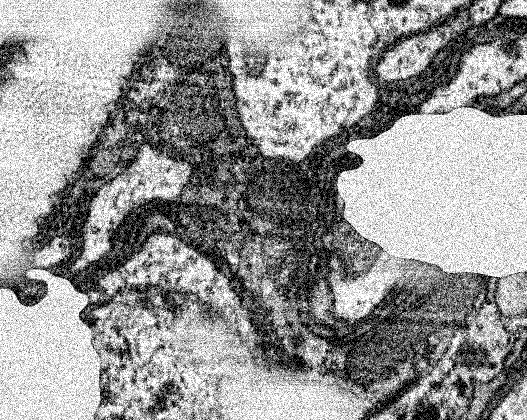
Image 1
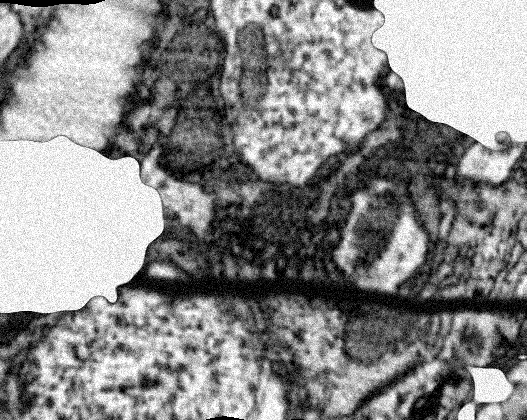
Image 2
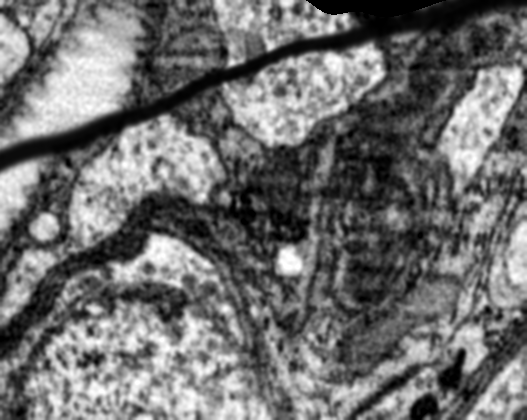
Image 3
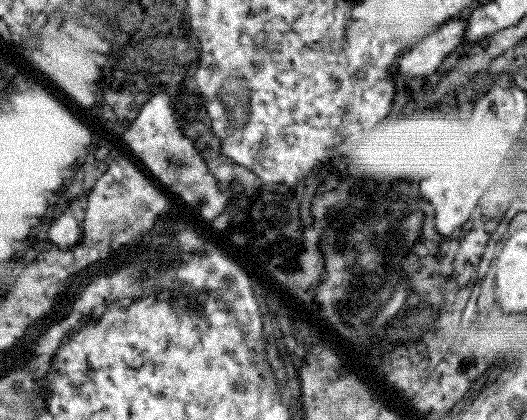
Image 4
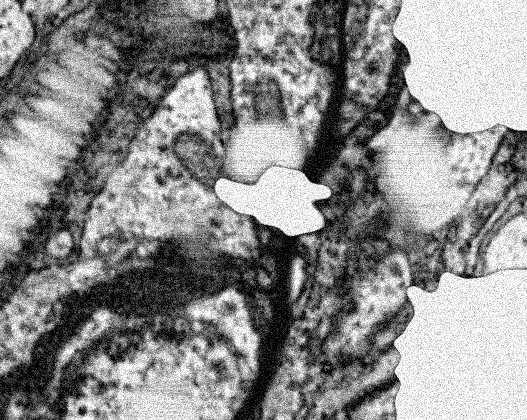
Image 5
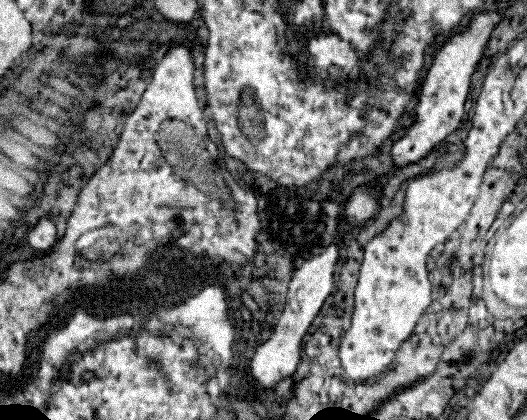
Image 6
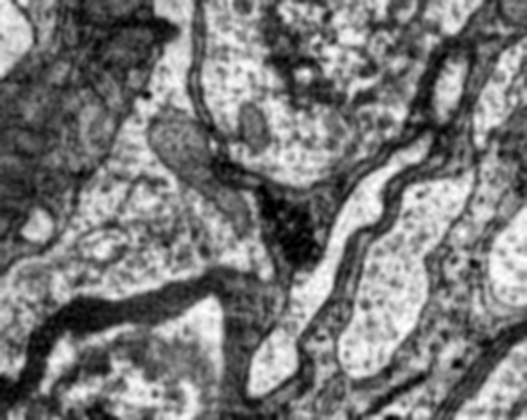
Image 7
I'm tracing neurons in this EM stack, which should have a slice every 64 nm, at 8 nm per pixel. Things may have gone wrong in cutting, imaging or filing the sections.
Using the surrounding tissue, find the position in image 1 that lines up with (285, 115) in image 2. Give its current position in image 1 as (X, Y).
(285, 98)

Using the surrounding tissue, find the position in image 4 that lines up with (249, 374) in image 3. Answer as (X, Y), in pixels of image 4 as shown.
(272, 368)

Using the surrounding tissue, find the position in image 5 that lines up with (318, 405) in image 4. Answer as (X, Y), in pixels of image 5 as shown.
(275, 419)

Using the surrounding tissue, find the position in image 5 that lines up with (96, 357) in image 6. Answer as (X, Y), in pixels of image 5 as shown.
(113, 362)

